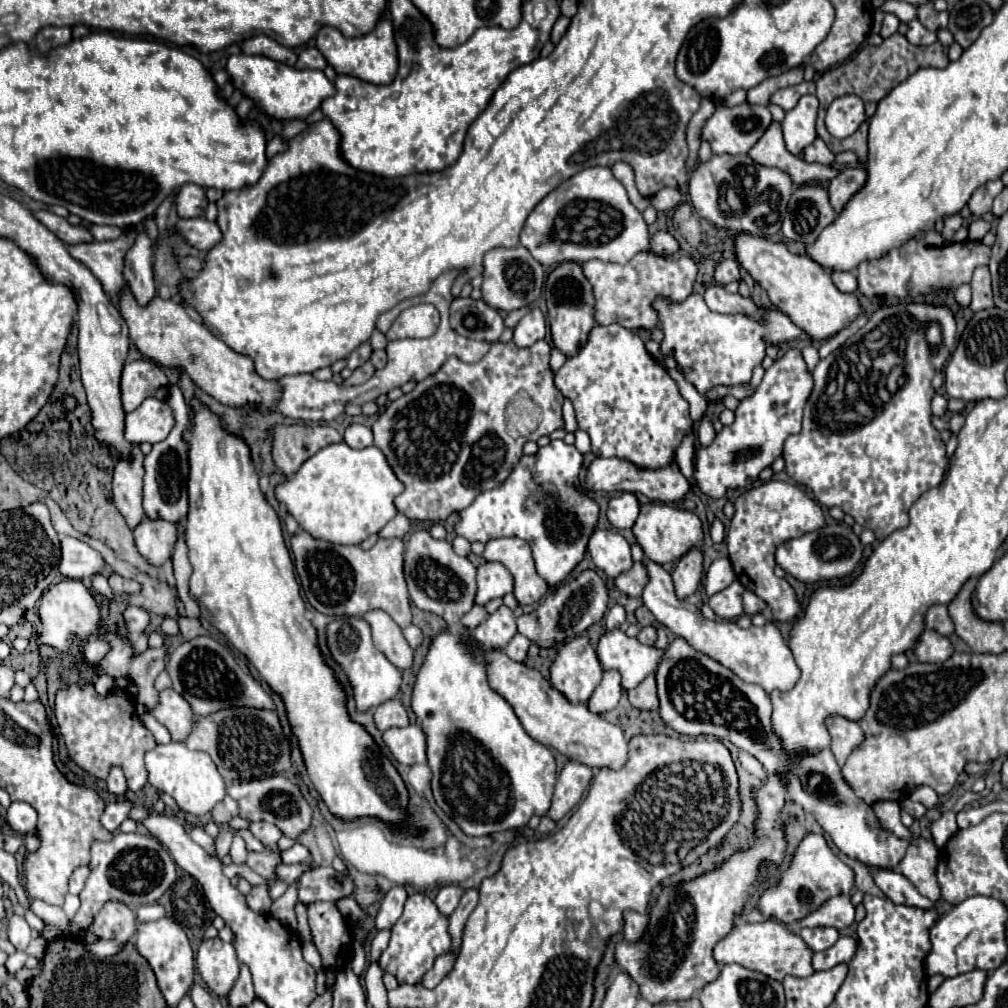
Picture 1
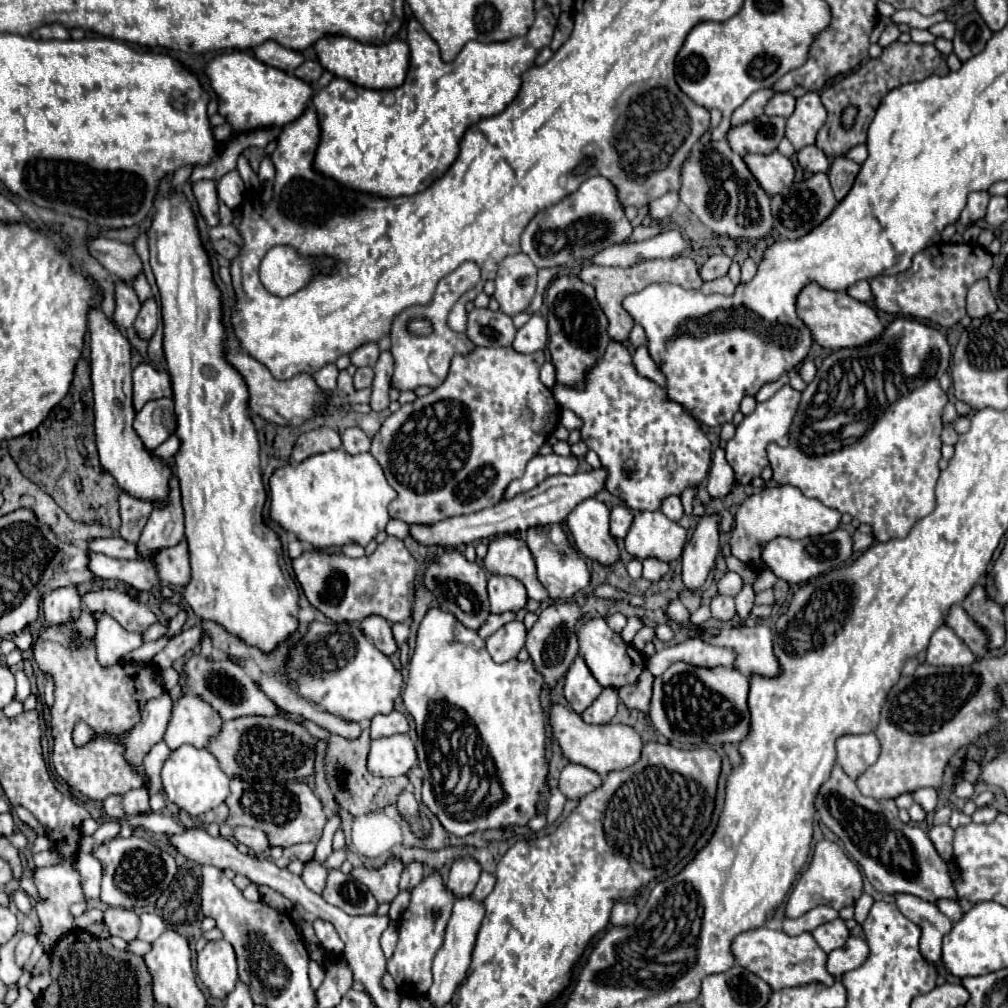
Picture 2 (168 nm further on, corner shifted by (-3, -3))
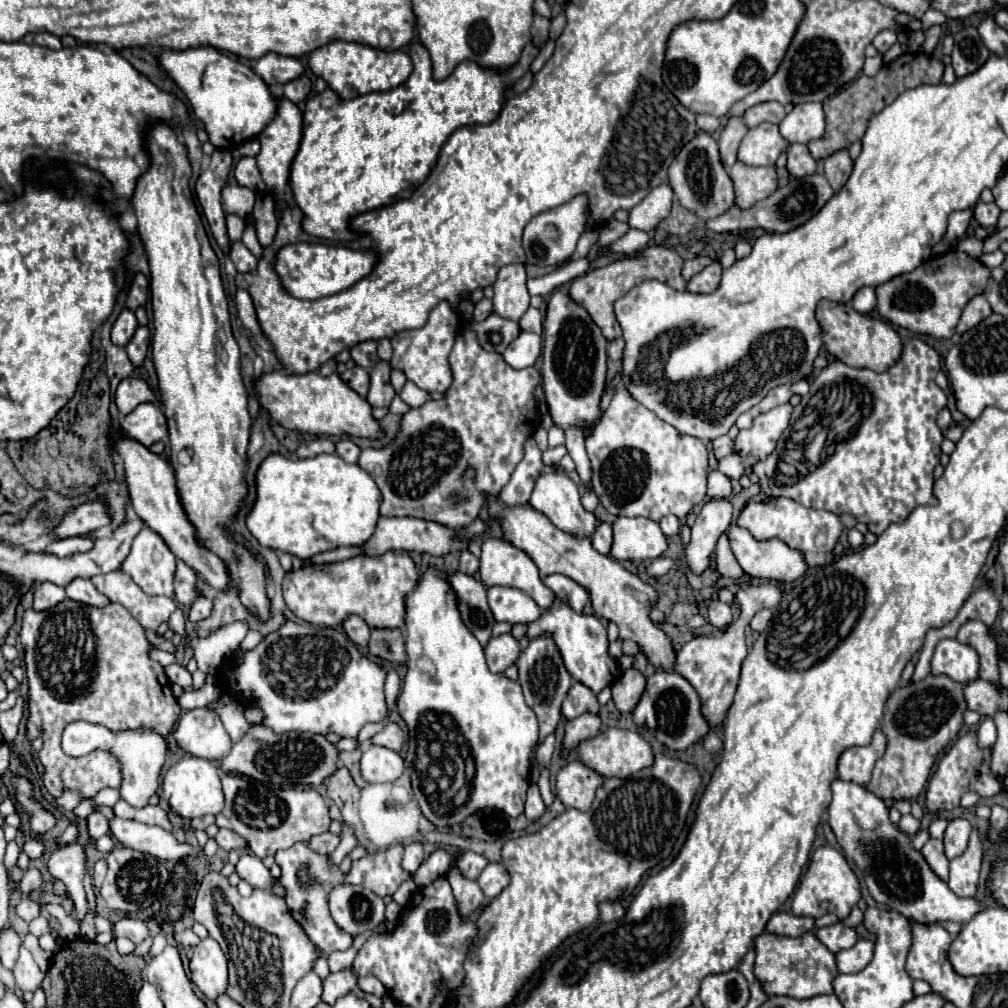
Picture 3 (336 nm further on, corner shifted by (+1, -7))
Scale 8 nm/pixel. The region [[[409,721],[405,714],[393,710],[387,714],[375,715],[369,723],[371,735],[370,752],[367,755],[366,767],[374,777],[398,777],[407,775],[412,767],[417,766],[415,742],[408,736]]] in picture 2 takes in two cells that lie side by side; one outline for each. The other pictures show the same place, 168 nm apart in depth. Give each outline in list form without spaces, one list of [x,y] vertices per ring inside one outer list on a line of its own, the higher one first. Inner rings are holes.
[[[393,710],[387,714],[375,715],[369,723],[371,740],[396,734],[408,734],[409,721],[405,714]]]
[[[396,734],[370,742],[366,767],[374,777],[407,775],[417,766],[415,742],[408,734]]]

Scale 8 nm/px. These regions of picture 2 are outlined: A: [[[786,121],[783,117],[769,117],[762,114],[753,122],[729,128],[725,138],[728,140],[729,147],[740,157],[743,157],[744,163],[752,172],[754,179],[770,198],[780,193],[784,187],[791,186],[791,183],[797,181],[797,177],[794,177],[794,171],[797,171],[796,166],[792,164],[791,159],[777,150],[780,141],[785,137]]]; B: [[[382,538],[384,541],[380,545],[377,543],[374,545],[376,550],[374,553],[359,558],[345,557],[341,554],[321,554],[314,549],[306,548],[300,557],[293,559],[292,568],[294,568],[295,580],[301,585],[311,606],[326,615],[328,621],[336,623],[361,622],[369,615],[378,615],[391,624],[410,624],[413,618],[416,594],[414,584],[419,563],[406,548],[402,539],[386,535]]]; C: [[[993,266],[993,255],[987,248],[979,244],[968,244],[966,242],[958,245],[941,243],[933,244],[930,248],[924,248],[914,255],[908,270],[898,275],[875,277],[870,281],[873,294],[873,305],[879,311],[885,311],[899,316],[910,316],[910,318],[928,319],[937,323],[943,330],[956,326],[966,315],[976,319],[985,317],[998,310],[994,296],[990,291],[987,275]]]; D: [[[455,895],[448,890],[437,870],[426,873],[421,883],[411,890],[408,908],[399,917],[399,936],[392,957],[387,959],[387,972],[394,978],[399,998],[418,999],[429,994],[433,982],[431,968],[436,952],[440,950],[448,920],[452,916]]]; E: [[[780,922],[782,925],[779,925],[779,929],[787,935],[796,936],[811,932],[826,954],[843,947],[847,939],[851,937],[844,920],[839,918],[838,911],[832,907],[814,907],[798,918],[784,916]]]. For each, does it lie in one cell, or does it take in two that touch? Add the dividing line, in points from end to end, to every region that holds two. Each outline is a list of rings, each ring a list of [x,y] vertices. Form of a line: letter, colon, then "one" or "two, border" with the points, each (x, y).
A: two, border (777, 150), (767, 154), (749, 153), (743, 157)
B: one
C: two, border (986, 279), (981, 278), (977, 280), (967, 290), (967, 314)
D: one
E: two, border (838, 918), (818, 925), (811, 932)

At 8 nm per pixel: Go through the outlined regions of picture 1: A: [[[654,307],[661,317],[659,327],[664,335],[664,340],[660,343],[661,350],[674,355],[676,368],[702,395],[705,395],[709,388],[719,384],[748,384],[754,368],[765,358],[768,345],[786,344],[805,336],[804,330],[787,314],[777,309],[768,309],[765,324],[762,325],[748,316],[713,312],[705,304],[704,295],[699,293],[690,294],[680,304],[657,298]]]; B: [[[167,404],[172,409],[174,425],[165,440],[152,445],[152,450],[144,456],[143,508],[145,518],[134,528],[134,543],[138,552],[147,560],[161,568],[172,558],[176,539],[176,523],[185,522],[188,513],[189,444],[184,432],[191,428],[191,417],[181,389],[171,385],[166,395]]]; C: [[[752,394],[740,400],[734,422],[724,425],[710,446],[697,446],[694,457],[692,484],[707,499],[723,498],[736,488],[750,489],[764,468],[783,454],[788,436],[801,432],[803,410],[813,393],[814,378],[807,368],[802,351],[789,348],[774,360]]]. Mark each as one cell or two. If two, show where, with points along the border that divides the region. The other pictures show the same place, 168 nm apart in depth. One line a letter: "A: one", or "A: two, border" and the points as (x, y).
A: one
B: two, border (145, 517), (163, 518), (175, 523)
C: one

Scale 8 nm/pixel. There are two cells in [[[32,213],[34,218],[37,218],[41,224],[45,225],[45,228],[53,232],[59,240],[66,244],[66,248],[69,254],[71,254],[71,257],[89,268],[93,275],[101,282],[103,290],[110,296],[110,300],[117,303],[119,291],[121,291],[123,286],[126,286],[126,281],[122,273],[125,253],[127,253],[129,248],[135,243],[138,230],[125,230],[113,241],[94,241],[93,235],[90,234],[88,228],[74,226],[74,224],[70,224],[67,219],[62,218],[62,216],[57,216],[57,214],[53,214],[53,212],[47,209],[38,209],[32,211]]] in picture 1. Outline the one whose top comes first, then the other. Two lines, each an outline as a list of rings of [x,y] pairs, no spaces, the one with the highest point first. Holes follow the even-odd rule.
[[[38,209],[32,211],[34,218],[37,218],[45,228],[53,232],[64,244],[77,244],[80,242],[94,241],[93,235],[88,228],[83,226],[74,226],[62,216],[57,216],[47,209]]]
[[[125,230],[113,241],[80,242],[66,244],[66,248],[75,258],[87,266],[103,286],[103,290],[114,303],[118,302],[119,291],[126,286],[122,270],[125,253],[137,239],[138,230]]]

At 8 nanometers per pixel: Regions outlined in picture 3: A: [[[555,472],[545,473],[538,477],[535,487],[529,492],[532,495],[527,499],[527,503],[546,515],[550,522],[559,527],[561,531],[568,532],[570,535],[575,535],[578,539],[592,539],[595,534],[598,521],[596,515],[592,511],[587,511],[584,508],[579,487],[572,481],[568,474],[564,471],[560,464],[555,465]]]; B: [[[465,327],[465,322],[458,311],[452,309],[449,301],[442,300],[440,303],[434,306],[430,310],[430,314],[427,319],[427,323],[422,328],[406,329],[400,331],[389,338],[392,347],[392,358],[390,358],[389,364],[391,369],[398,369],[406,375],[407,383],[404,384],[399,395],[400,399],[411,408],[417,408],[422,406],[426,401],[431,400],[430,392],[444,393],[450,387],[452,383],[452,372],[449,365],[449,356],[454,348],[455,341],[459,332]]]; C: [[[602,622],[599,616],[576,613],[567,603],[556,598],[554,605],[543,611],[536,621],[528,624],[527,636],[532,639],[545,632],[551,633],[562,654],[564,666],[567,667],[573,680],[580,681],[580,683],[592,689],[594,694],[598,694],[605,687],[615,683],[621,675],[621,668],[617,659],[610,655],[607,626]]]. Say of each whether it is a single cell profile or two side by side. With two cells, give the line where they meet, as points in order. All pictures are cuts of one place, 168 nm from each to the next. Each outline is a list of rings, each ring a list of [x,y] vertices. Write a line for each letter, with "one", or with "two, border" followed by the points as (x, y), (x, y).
A: one
B: two, border (408, 381), (411, 380), (429, 392)
C: one

